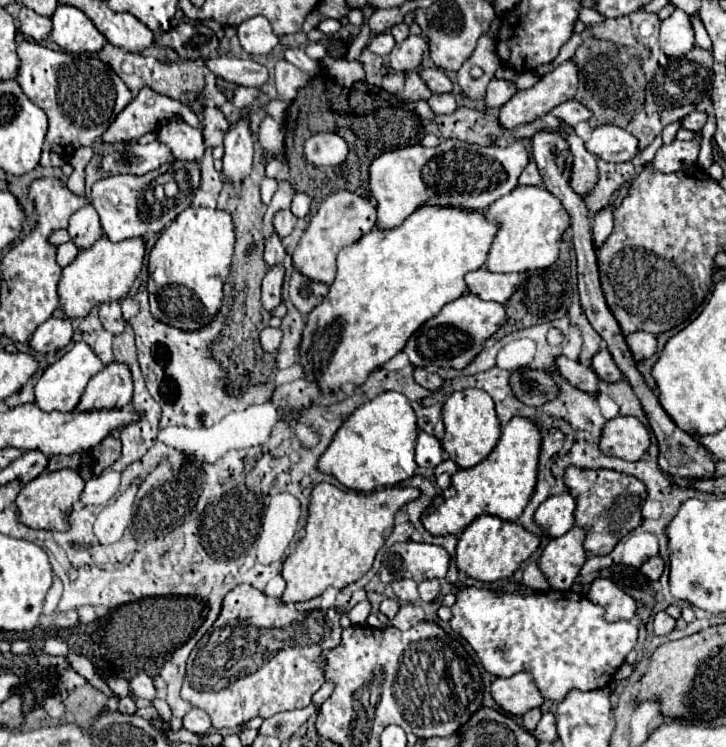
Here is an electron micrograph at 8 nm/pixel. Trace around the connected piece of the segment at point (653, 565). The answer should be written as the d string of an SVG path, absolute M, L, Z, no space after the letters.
M660 555L650 557L650 559L640 567L640 571L642 571L648 579L656 581L656 579L662 575L662 571L664 571L664 561L662 561L662 557L660 557Z

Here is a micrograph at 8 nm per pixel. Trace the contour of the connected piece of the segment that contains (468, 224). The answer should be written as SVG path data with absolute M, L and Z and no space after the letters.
M424 203L424 205L420 205L402 225L398 225L398 227L394 227L394 229L376 229L376 227L374 227L372 231L368 231L366 235L362 235L360 241L344 247L344 249L338 253L338 273L336 273L336 279L334 279L334 283L330 285L330 291L328 291L328 295L324 297L324 301L310 311L306 329L304 329L304 333L302 333L300 361L302 361L302 365L304 365L304 371L306 371L308 379L310 379L310 381L318 381L324 389L332 389L332 391L334 391L334 389L340 389L340 385L346 383L346 381L352 381L352 383L356 383L356 385L362 385L362 381L366 381L366 377L368 377L374 369L382 367L388 359L392 359L396 353L400 353L400 351L404 349L404 345L408 343L410 335L412 335L424 321L436 317L448 301L454 301L454 299L462 297L462 295L468 291L468 289L466 289L464 275L466 275L468 271L480 269L480 267L486 263L488 251L490 251L490 245L492 245L496 233L498 233L498 223L492 223L482 209L466 209L466 207L454 207L454 205L430 205L430 203Z

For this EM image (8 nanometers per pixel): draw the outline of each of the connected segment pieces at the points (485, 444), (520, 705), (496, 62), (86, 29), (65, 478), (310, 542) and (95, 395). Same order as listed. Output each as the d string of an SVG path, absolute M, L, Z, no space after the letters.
M464 389L464 391L452 393L444 403L442 419L446 425L442 447L448 453L448 457L462 469L474 467L480 461L484 461L490 455L490 451L496 447L502 435L502 427L500 427L496 409L494 409L494 401L482 389Z
M516 673L508 679L492 681L492 697L494 701L510 715L522 717L526 711L542 705L542 695L534 683L530 673Z
M484 33L478 39L476 49L470 55L470 59L458 71L458 83L464 91L464 95L468 95L470 99L482 99L490 79L494 77L496 69L500 69L500 67L502 67L502 63L494 51L494 39Z
M58 5L56 13L52 15L50 37L66 53L94 53L106 43L106 37L92 25L92 21L72 5Z
M60 469L60 471L46 471L40 473L36 479L26 483L22 491L18 493L16 505L20 521L32 529L50 529L50 531L62 531L64 519L70 513L72 505L80 499L80 493L84 489L84 479L78 475L76 469Z
M318 483L310 493L310 513L308 523L304 527L304 539L298 543L296 553L292 553L282 567L282 577L286 579L286 591L282 595L284 603L298 603L308 601L312 597L318 597L324 593L326 587L346 587L354 581L358 581L364 573L370 571L374 557L378 549L386 543L394 529L394 517L396 513L410 501L418 499L422 495L416 487L386 487L374 493L358 493L358 491L342 491L330 483Z
M112 361L94 375L78 403L78 411L126 407L132 403L132 373L128 363Z

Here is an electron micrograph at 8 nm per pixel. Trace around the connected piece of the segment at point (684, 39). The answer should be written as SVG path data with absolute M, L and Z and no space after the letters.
M674 9L674 13L660 23L660 47L668 57L680 57L694 47L694 31L682 9Z

